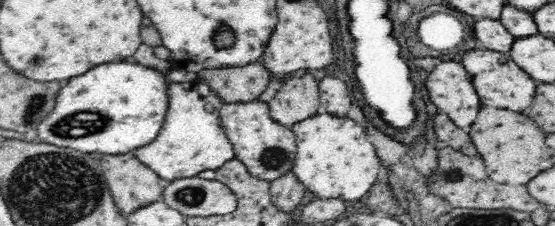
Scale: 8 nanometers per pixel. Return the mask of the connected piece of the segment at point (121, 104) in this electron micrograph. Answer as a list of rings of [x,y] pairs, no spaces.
[[[115,61],[70,78],[55,96],[55,108],[37,126],[35,141],[59,148],[70,148],[83,154],[122,155],[155,140],[163,126],[167,108],[165,86],[169,83],[163,73],[139,63]]]

